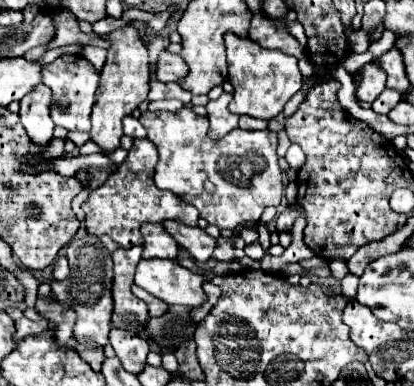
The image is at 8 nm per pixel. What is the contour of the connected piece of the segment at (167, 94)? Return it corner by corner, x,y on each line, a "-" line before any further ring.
151,80
151,90
149,90
149,100
163,100
163,98
177,98
183,104
191,102
191,92
179,88
177,82
173,84
163,84
163,82
155,82

